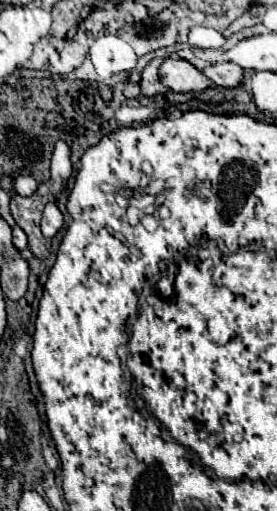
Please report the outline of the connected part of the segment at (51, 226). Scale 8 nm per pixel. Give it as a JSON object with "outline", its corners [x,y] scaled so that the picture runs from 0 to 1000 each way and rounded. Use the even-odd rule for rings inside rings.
{"outline":[[[170,397],[162,413],[155,413],[155,425],[148,425],[148,456],[162,464],[191,464],[220,444],[227,444],[220,413],[206,409],[199,397]]]}

